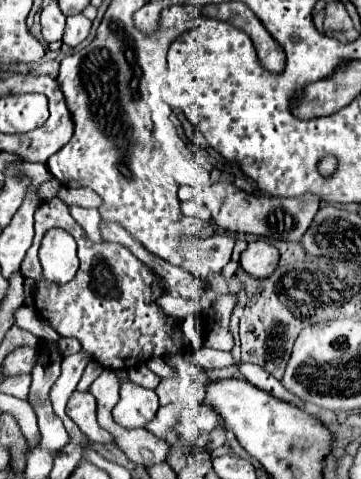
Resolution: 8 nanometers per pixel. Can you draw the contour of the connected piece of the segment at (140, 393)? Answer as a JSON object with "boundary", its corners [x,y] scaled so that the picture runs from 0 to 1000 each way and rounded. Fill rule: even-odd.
{"boundary":[[[368,797],[335,802],[335,835],[313,856],[313,877],[341,894],[396,894],[435,864],[440,831],[424,814],[374,806]]]}

